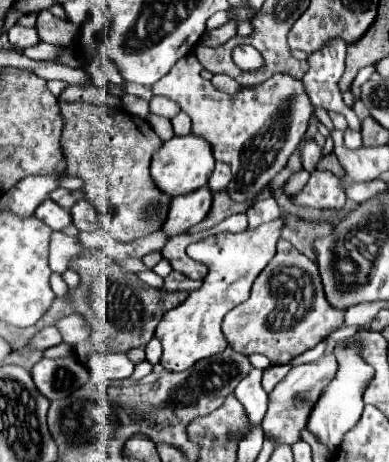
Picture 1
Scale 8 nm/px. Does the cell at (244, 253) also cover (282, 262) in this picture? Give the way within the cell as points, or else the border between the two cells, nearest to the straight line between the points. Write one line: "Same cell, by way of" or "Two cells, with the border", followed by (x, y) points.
Two cells, with the border (235, 307), (244, 303), (250, 297), (253, 283), (257, 280), (259, 273), (273, 259), (274, 254), (276, 254), (278, 240), (281, 238)

